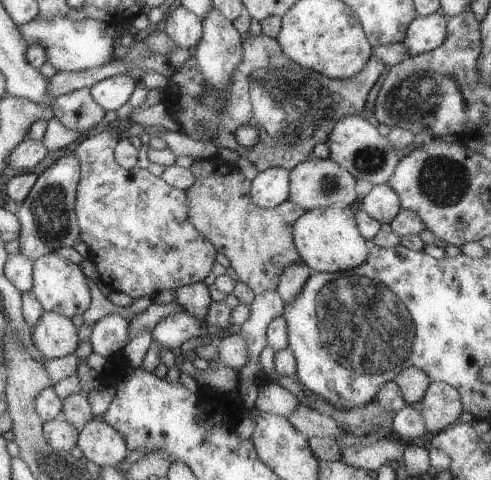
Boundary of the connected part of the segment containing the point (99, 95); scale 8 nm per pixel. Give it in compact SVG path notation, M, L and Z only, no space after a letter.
M120 74L94 84L90 93L104 111L116 111L130 101L130 96L139 83L137 75Z

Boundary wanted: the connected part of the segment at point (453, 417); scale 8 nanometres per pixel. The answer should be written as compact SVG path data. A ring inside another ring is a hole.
M431 381L422 402L424 404L422 418L430 434L452 427L464 412L458 390L444 382Z

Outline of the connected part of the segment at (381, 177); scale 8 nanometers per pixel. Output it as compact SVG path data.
M346 115L339 119L326 143L330 149L329 158L346 168L356 181L363 180L374 186L388 183L399 164L397 152L392 148L390 140L378 132L376 125L370 124L359 115Z

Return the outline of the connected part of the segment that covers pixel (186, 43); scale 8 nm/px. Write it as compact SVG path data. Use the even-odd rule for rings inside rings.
M180 6L167 18L165 32L180 49L195 48L202 39L203 25L196 14Z

